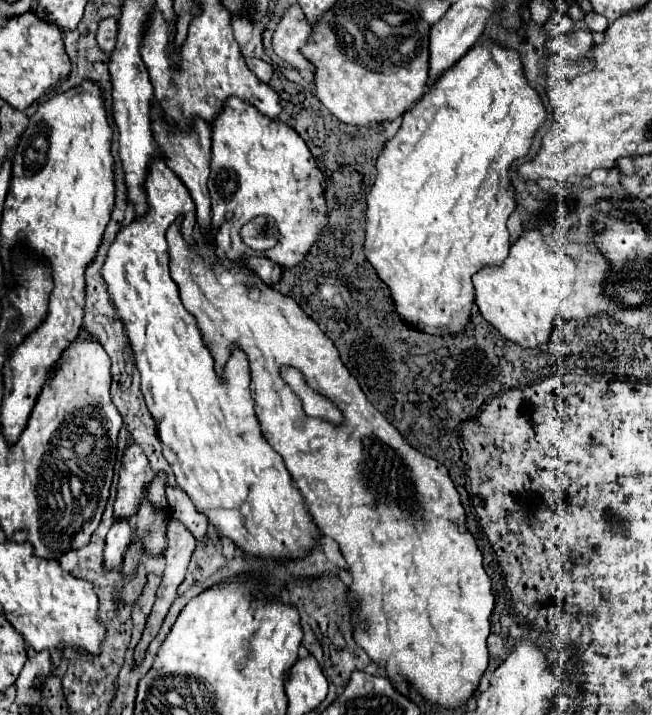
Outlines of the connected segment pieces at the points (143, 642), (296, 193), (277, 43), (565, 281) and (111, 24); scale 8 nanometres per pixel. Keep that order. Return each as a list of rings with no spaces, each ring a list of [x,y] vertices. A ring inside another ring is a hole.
[[[172,519],[172,521],[168,523],[168,531],[166,531],[166,545],[168,545],[168,547],[166,547],[166,569],[164,569],[164,575],[162,575],[162,583],[160,583],[160,587],[158,587],[156,603],[154,603],[152,613],[150,613],[150,617],[148,617],[146,629],[144,629],[142,639],[140,639],[140,643],[136,645],[136,651],[134,651],[136,663],[144,659],[146,647],[150,645],[150,641],[152,641],[152,639],[156,637],[156,633],[160,631],[160,625],[162,625],[162,621],[164,621],[164,617],[166,617],[166,613],[168,613],[172,601],[174,601],[176,595],[178,595],[178,585],[184,581],[184,575],[186,575],[186,567],[188,567],[190,555],[192,555],[192,551],[194,551],[194,547],[196,547],[196,539],[192,537],[192,533],[186,529],[186,525],[184,525],[182,521]]]
[[[230,97],[224,105],[226,107],[212,127],[212,173],[208,179],[212,197],[212,237],[218,249],[222,245],[226,259],[244,259],[244,267],[272,287],[280,281],[280,265],[298,267],[328,225],[330,209],[324,199],[326,175],[294,129],[282,121],[264,117],[238,97]],[[228,213],[232,213],[230,219],[226,219]],[[258,215],[276,221],[280,239],[276,247],[260,253],[262,257],[250,257],[258,253],[244,245],[240,229]]]
[[[292,5],[274,31],[274,53],[294,69],[314,71],[314,65],[302,55],[302,47],[306,43],[306,37],[310,39],[310,31],[312,25],[308,23],[306,15],[302,15],[302,9],[298,5]]]
[[[524,231],[510,247],[510,255],[504,263],[482,267],[472,277],[476,305],[484,319],[492,323],[502,337],[522,347],[536,347],[550,339],[558,307],[568,297],[574,283],[574,271],[574,259],[552,251],[542,231]]]
[[[114,17],[104,19],[96,33],[96,41],[102,47],[102,51],[110,53],[116,47],[116,37],[118,37],[118,19],[114,19]]]

